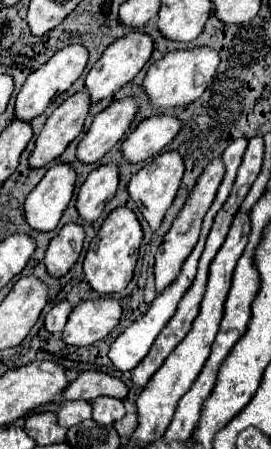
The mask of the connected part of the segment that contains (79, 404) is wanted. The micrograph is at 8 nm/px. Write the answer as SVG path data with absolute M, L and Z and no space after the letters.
M65 401L57 413L61 427L73 427L85 419L91 419L91 403L87 401Z

